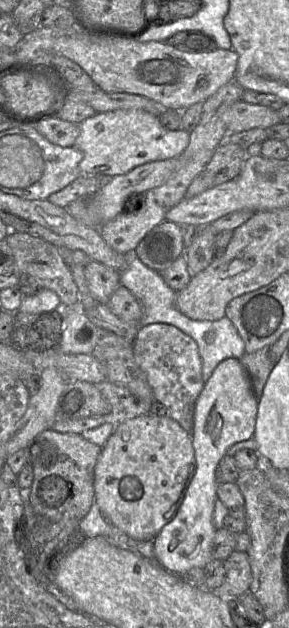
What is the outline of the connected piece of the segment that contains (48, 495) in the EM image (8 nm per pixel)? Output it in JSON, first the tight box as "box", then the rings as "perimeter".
{"box":[23,429,102,522],"perimeter":[[[53,429],[41,432],[27,447],[29,463],[33,468],[33,482],[29,489],[23,489],[24,500],[29,500],[35,513],[49,522],[61,520],[82,520],[95,501],[95,466],[102,447],[87,441],[82,434],[61,433]]]}

